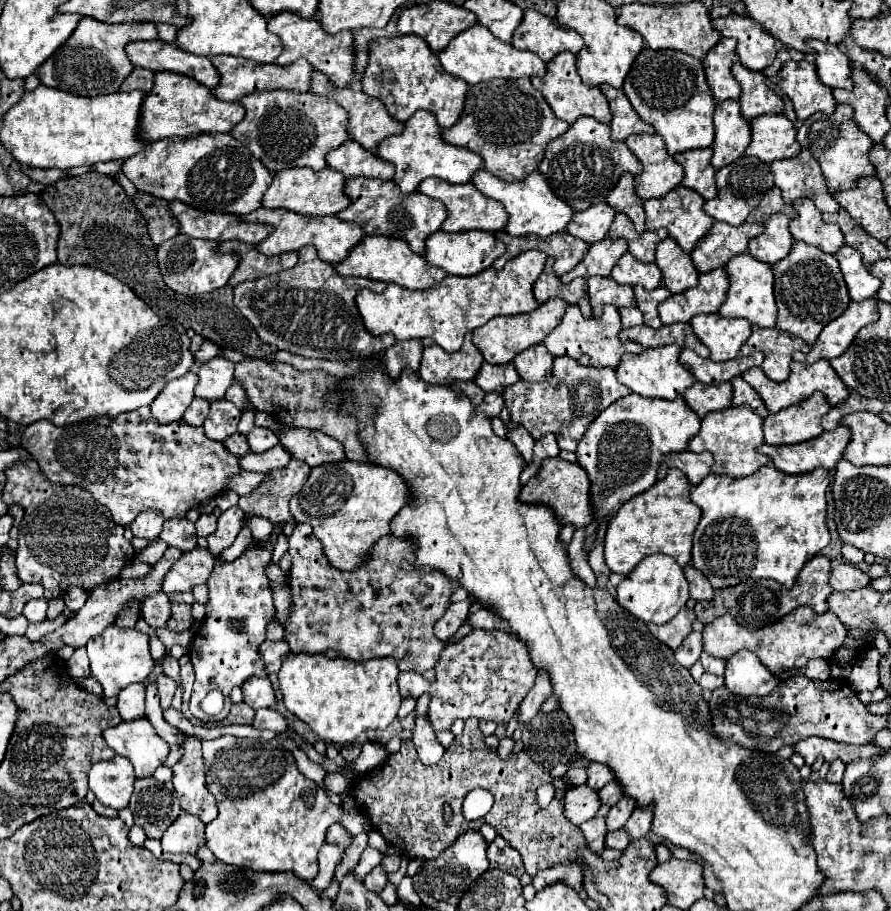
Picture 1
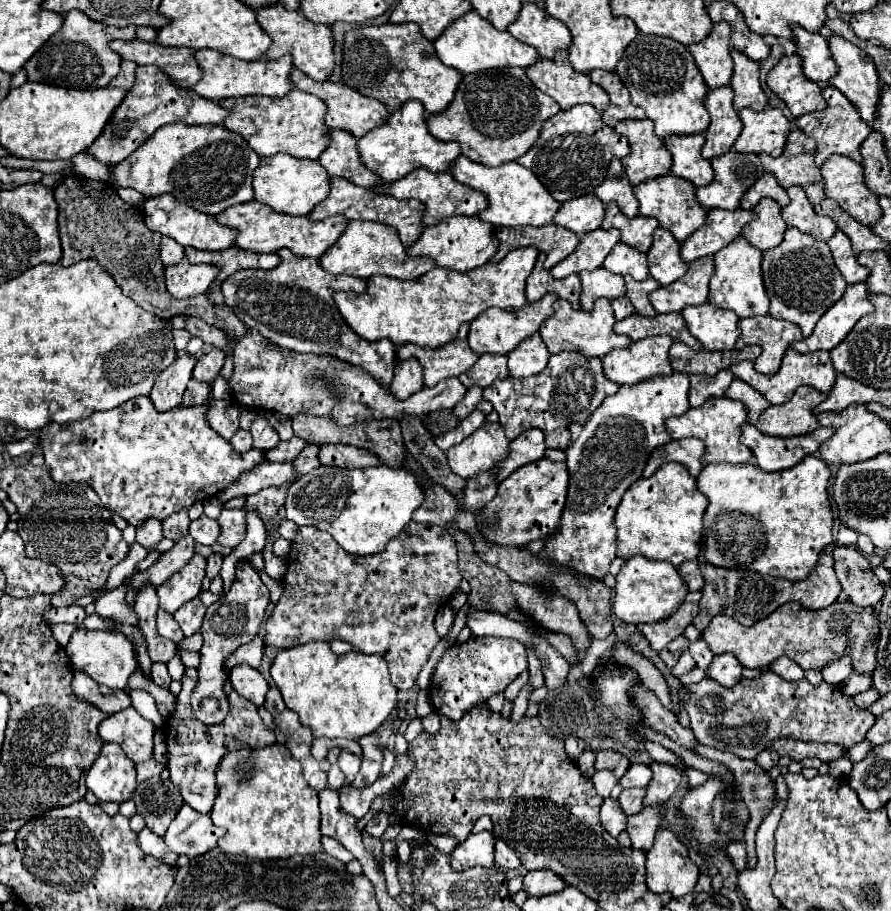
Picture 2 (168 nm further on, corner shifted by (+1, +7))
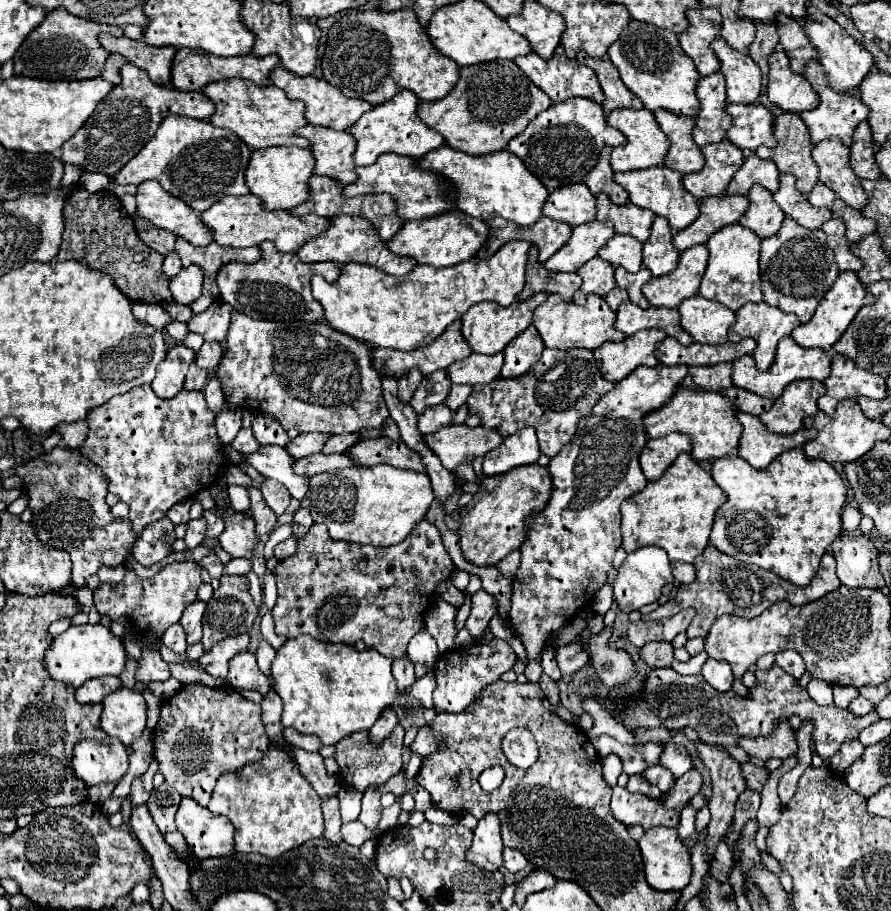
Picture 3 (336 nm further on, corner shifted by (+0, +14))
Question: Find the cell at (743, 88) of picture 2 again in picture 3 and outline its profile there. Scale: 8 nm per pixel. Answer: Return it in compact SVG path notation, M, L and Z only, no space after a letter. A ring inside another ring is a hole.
M723 38L711 42L717 58L721 60L721 72L727 80L727 100L737 104L755 104L761 90L761 70L749 54L735 52Z

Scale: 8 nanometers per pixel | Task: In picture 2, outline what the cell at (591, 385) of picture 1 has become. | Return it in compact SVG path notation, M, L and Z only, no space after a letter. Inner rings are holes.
M560 351L550 355L548 367L532 377L514 379L506 377L484 389L482 399L490 401L498 413L498 421L504 427L506 437L512 441L528 429L540 429L546 439L548 449L566 449L570 445L570 423L586 421L594 409L604 401L604 397L614 395L618 385L608 381L602 371L602 361L598 357L584 357L578 351Z

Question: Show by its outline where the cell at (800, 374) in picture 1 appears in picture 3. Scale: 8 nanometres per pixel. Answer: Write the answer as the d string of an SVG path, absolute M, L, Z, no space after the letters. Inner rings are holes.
M789 336L789 338L783 338L777 346L777 356L775 356L775 362L771 364L771 368L767 372L759 372L755 368L755 362L753 362L753 356L741 356L733 362L733 384L739 386L739 388L745 388L749 392L755 392L759 396L765 396L765 398L779 398L785 390L787 384L799 380L799 378L811 378L811 380L825 380L829 376L829 368L831 368L831 354L821 350L821 348L801 348L799 344L795 344L795 340Z

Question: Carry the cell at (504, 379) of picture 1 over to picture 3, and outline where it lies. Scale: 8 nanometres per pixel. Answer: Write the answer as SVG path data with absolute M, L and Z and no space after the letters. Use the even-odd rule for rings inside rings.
M471 354L461 362L455 362L447 368L447 374L453 384L489 384L491 380L497 380L503 366L503 354Z

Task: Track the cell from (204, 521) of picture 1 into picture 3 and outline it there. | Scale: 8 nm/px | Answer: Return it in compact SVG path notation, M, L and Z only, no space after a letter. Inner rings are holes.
M205 510L201 518L205 518L205 522L207 522L207 536L209 538L217 538L223 532L223 518L219 518L215 512Z

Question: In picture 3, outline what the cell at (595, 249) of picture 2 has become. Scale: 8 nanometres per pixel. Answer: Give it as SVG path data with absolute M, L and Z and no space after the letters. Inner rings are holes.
M593 220L583 226L575 226L569 242L559 252L555 252L545 262L545 266L553 272L577 272L587 260L597 256L601 246L607 240L611 240L613 234L615 228L609 220L607 222Z

